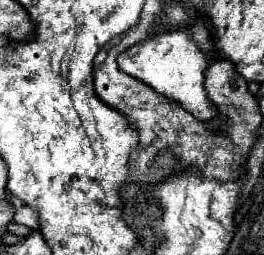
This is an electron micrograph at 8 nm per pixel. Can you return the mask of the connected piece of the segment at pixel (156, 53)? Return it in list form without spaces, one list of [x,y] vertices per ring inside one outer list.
[[[184,28],[160,32],[146,42],[132,46],[118,58],[118,66],[120,70],[126,70],[126,74],[132,74],[134,78],[140,78],[148,86],[156,88],[156,92],[174,98],[200,120],[210,120],[216,114],[216,108],[208,102],[204,92],[204,70],[208,66],[208,58],[188,38],[188,32]]]

